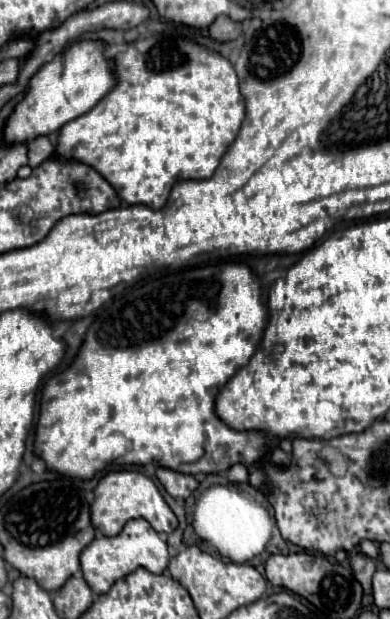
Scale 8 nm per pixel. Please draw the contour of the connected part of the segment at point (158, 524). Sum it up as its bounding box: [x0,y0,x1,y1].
[91,470,177,536]

